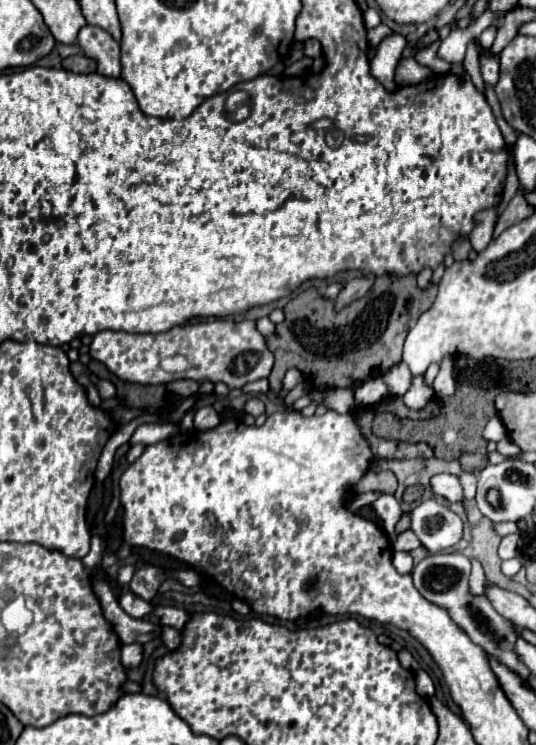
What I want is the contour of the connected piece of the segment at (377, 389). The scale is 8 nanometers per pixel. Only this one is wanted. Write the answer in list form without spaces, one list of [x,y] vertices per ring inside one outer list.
[[[363,384],[355,390],[355,402],[361,406],[375,404],[385,396],[389,396],[389,390],[385,384]]]

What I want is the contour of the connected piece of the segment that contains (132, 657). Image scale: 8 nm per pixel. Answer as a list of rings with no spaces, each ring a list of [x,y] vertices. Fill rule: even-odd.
[[[133,643],[121,648],[121,662],[125,667],[136,668],[143,660],[142,645]]]

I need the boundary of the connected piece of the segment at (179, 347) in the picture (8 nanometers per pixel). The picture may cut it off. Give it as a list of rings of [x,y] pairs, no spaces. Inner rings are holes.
[[[197,320],[183,326],[175,326],[159,334],[131,334],[103,330],[95,334],[91,344],[91,356],[103,362],[121,380],[137,384],[167,384],[179,378],[193,378],[197,382],[225,382],[229,388],[243,388],[247,382],[267,378],[273,368],[273,354],[265,346],[265,338],[255,328],[253,320],[243,320],[239,324],[231,320]],[[183,354],[191,370],[183,374],[169,374],[159,364],[167,356]]]

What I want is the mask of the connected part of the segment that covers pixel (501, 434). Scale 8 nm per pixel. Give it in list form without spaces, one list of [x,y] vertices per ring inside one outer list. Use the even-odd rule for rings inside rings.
[[[499,416],[489,418],[489,422],[487,422],[485,430],[483,430],[483,436],[485,436],[485,440],[491,440],[491,442],[499,442],[499,440],[503,440],[507,436],[507,430],[505,430]]]

